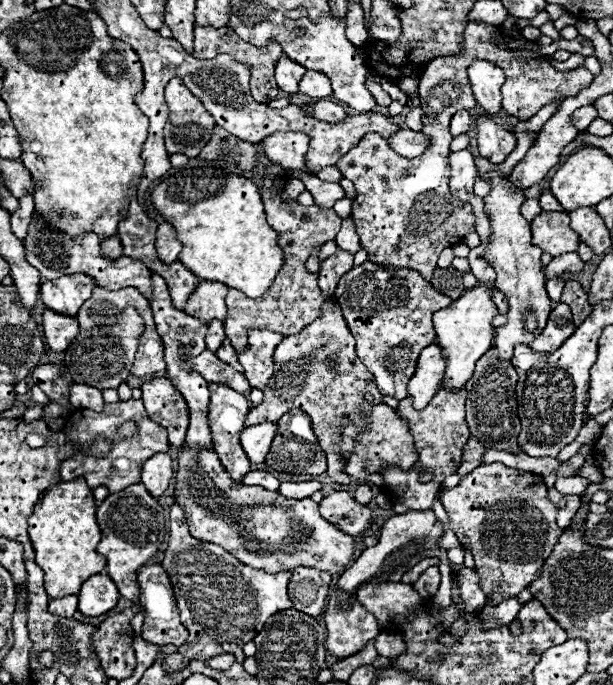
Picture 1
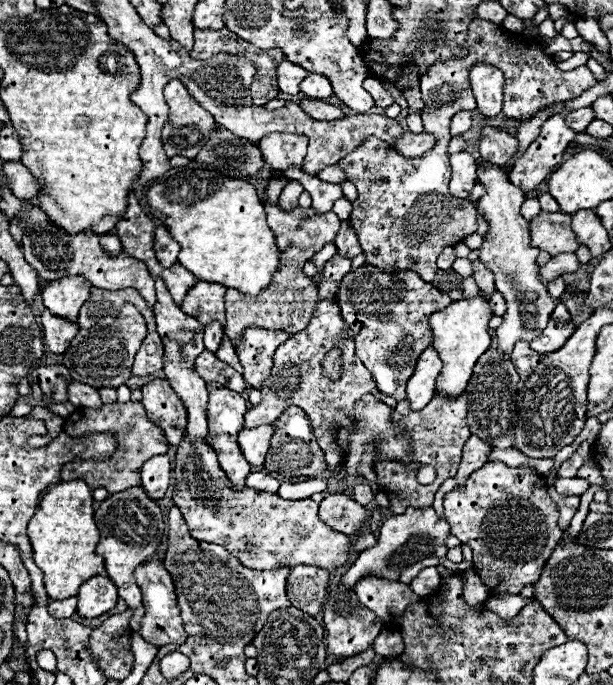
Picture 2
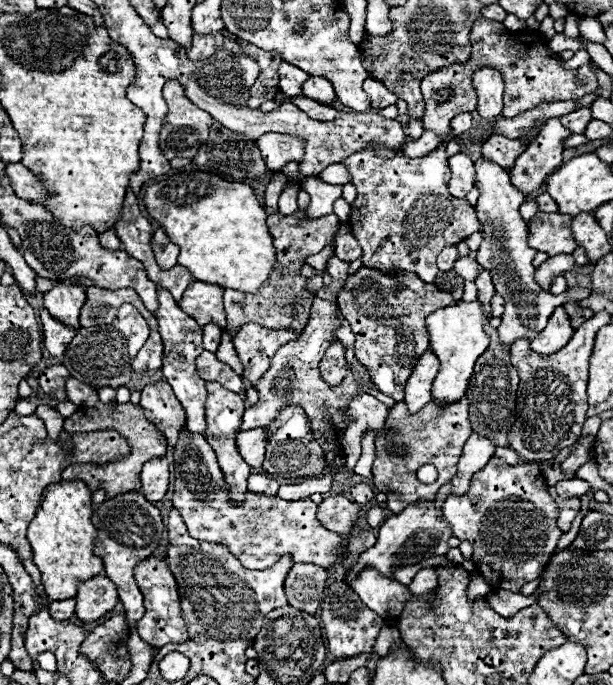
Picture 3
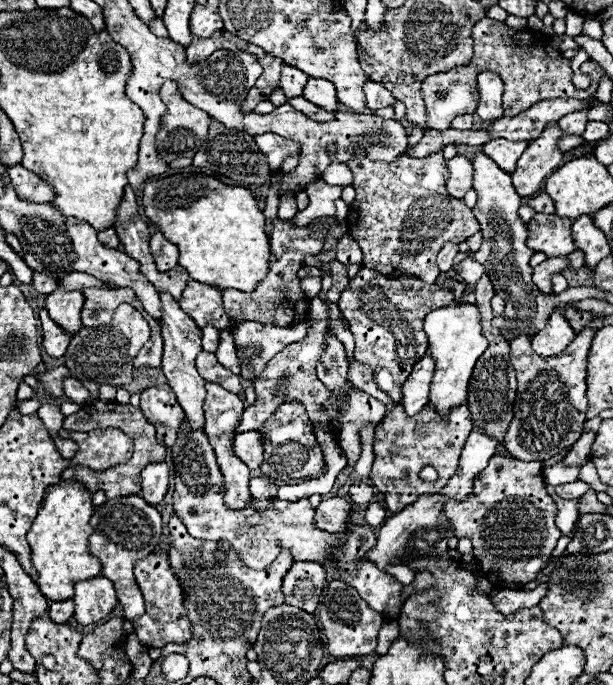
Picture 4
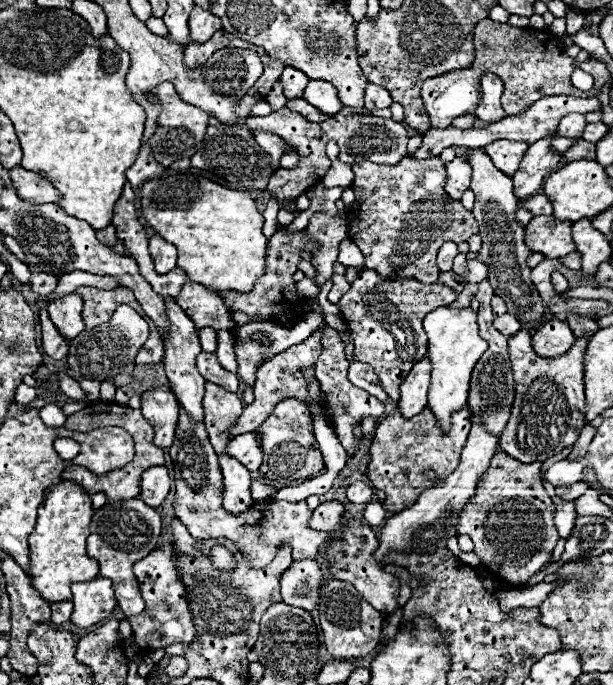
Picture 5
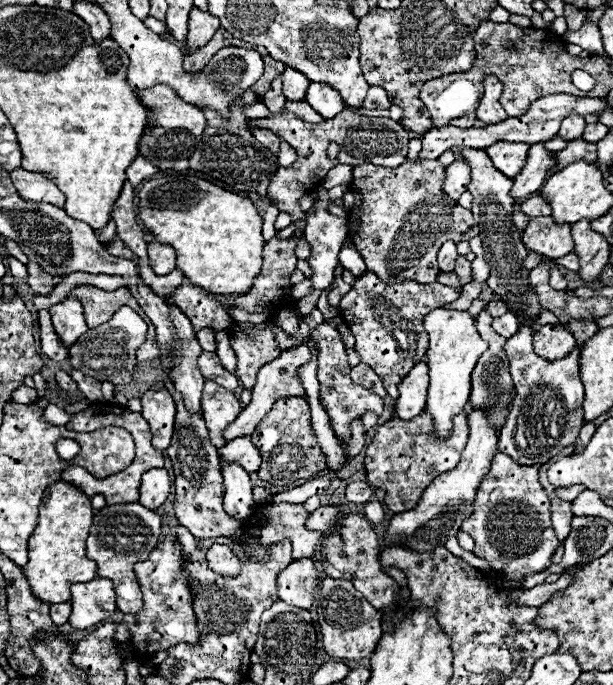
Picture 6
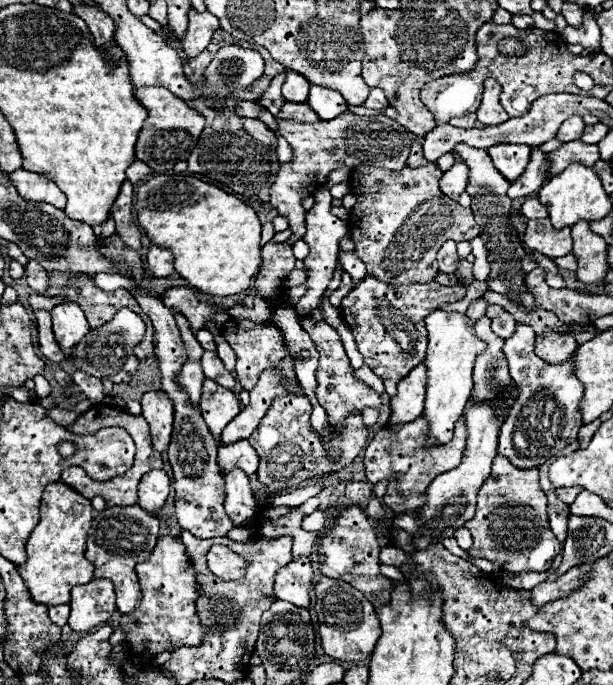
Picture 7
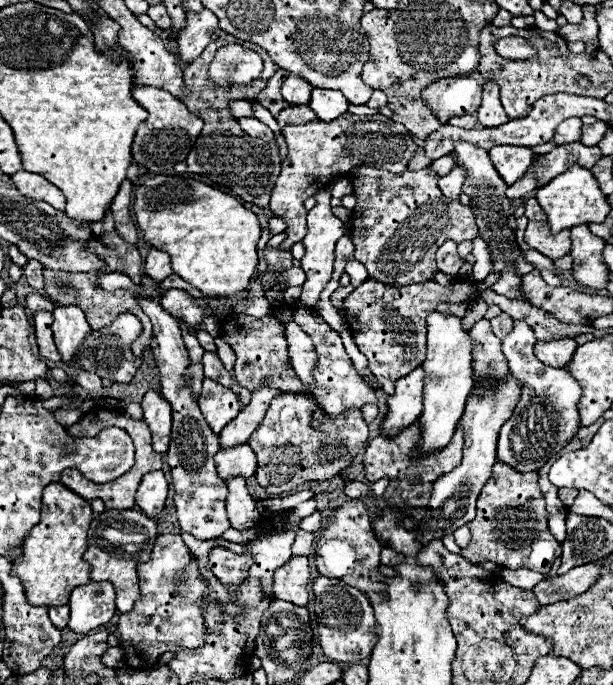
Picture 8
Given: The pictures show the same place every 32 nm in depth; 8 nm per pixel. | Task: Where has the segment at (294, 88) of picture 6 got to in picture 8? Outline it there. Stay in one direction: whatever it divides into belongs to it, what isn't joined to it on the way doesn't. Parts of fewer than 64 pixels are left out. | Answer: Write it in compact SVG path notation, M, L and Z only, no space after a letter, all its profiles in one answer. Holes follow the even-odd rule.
M288 76L286 82L282 84L282 96L284 96L286 104L290 104L290 106L308 106L310 92L312 92L312 88L308 84L304 84L304 80L300 80L298 76Z

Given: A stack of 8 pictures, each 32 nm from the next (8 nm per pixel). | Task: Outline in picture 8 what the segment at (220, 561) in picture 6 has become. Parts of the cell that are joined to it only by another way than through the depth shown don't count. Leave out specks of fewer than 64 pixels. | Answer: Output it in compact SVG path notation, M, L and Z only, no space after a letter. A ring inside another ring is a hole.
M218 547L210 553L209 567L222 584L226 586L240 586L248 578L248 568L254 564L254 554L234 554L229 550Z

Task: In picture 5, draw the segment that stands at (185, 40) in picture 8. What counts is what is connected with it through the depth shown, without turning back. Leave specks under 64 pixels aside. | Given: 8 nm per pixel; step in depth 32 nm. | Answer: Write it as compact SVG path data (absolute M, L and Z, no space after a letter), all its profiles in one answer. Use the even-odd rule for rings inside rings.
M196 6L190 12L190 44L194 44L194 42L204 44L220 28L222 28L220 18L214 16L210 10L202 10Z

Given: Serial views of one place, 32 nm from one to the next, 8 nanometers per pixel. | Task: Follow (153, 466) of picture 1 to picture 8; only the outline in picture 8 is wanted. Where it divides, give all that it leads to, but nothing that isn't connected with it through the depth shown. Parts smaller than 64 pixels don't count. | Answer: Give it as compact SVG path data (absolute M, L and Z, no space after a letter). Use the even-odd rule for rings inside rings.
M162 470L150 472L142 478L140 488L136 492L136 506L148 518L156 518L164 510L164 502L168 496L168 482Z

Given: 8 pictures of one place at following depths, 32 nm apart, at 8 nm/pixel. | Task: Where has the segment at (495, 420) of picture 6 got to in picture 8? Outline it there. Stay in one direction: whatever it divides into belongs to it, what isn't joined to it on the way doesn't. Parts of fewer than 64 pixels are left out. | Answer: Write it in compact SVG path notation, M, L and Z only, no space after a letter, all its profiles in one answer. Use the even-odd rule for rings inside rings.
M486 318L478 320L474 324L474 328L470 330L470 336L476 344L474 350L474 358L476 358L476 372L480 376L488 376L488 378L500 378L508 372L508 364L506 358L502 354L502 342L492 334L490 322Z

